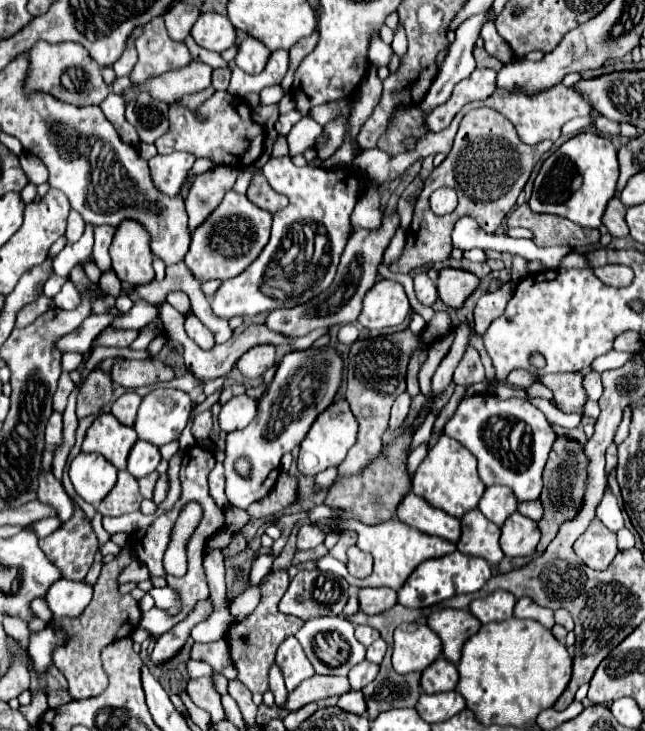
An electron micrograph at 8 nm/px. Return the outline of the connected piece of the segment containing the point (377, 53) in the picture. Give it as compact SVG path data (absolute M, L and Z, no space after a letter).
M377 36L377 38L373 40L373 46L369 46L369 60L371 60L377 68L381 68L381 66L387 66L387 64L389 64L391 56L393 56L391 46L383 44L381 38Z

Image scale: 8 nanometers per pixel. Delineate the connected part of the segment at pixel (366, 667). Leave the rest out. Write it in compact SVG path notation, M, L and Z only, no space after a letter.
M363 660L357 666L353 666L349 670L349 676L347 676L349 684L351 684L351 690L361 690L369 682L373 682L373 678L377 676L377 672L379 672L379 666L373 664L373 662L367 662L367 660Z

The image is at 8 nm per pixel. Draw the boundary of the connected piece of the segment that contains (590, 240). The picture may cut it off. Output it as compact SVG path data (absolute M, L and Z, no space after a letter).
M527 204L517 206L505 220L505 224L509 228L521 226L521 228L529 228L535 238L533 242L537 246L563 246L563 244L571 244L573 248L581 250L587 246L593 246L599 242L599 230L587 230L581 228L579 224L561 218L561 216L549 216L549 214L533 214L529 210Z

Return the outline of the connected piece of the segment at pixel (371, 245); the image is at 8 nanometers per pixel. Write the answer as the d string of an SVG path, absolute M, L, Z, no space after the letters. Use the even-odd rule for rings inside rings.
M393 214L393 216L383 216L383 226L379 230L373 230L373 232L355 230L341 254L337 276L331 282L331 286L323 294L311 298L305 304L299 304L293 308L283 308L283 310L273 310L265 324L271 330L289 334L289 338L299 338L321 326L337 326L337 324L341 326L341 324L355 322L361 312L361 300L373 288L373 284L377 280L377 268L383 262L383 252L389 246L397 226L399 226L399 216Z

